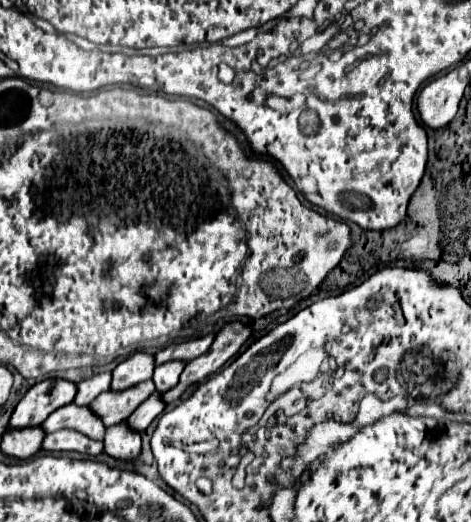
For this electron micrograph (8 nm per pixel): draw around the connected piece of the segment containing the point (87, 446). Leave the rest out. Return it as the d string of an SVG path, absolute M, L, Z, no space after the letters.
M73 429L67 431L55 431L49 433L43 439L41 449L45 451L75 451L75 453L83 453L83 455L99 455L103 453L103 443L101 441L93 441Z

